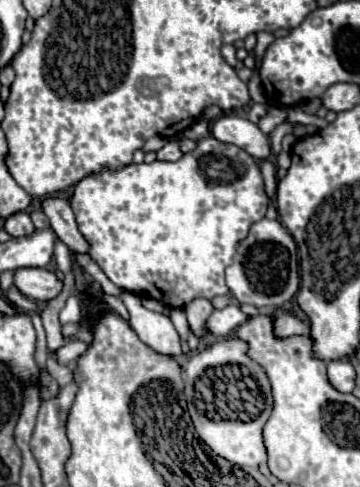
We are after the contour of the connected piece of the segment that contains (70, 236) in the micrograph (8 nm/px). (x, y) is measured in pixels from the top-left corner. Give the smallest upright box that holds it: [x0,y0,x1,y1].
[42,199,90,253]

